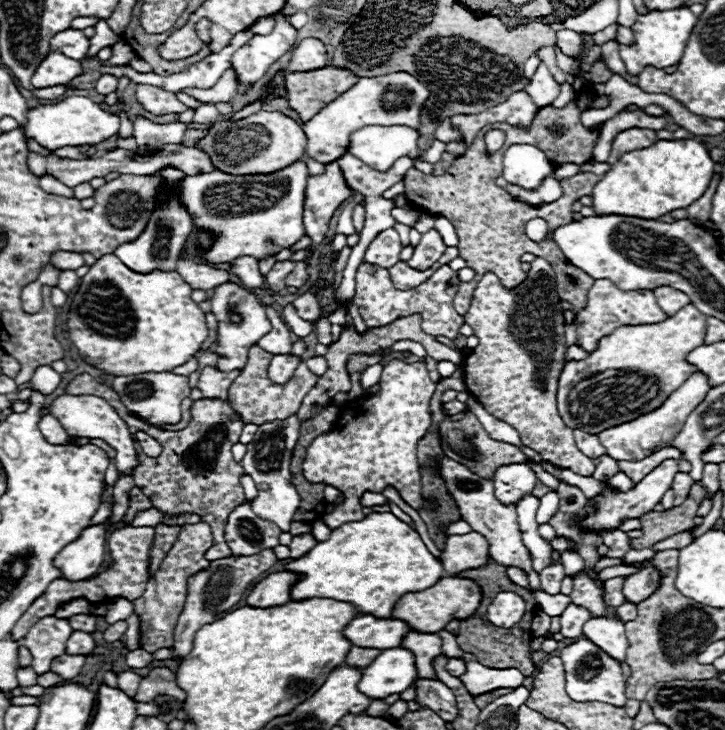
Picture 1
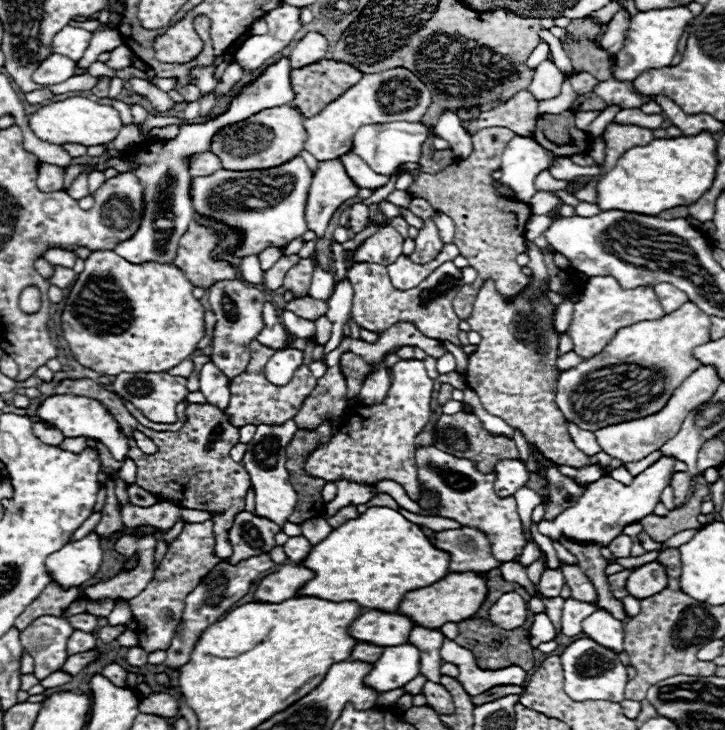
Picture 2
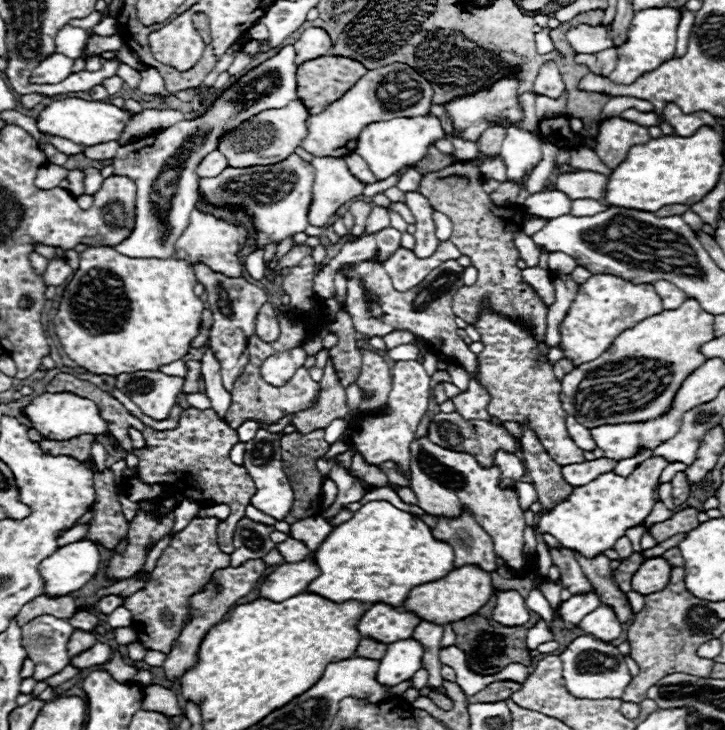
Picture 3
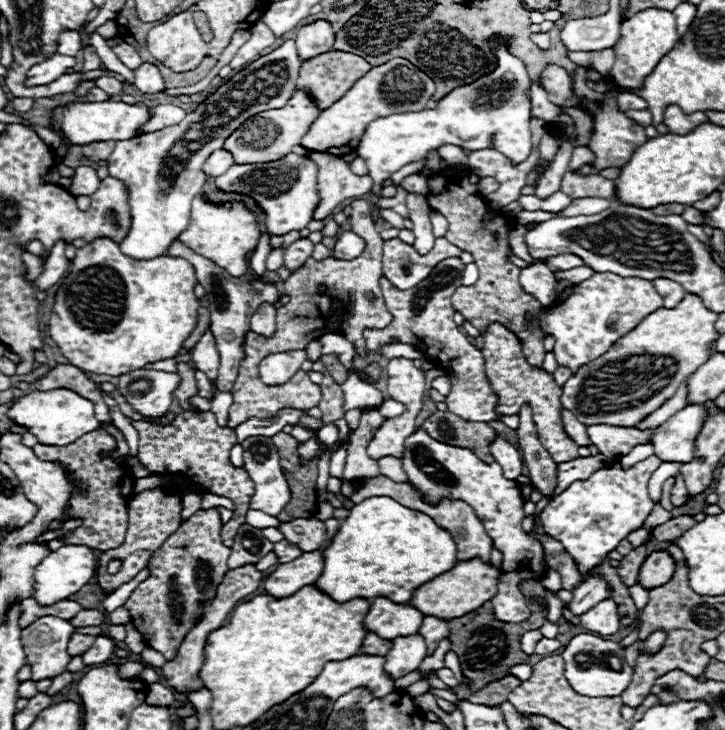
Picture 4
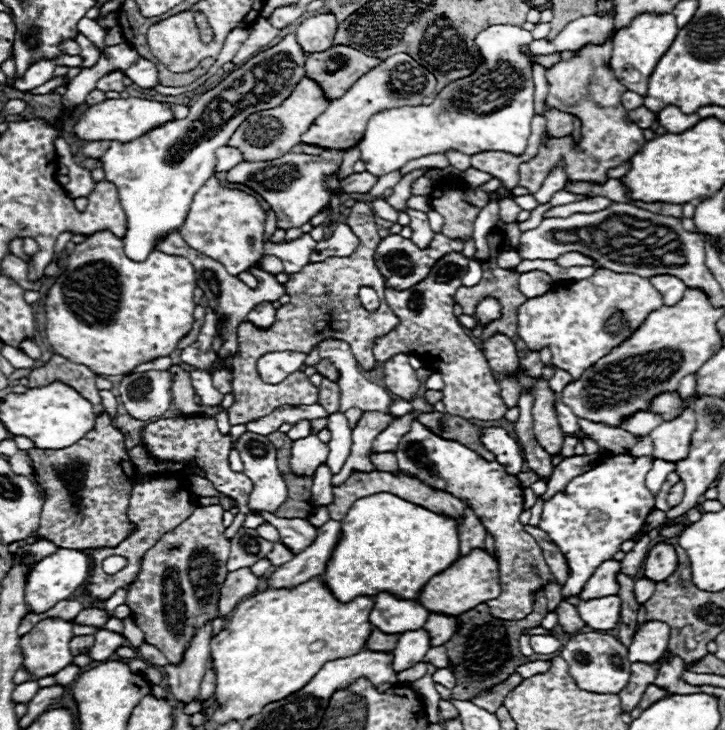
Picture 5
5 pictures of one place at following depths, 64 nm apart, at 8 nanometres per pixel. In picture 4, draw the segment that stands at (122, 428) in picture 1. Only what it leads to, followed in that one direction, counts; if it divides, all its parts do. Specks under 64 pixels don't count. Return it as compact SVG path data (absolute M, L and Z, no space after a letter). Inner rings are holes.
M56 388L56 390L32 390L18 398L8 410L10 422L26 428L26 432L34 434L40 444L46 446L66 446L78 440L80 436L96 430L100 422L94 416L94 404L80 394L68 390L68 388Z

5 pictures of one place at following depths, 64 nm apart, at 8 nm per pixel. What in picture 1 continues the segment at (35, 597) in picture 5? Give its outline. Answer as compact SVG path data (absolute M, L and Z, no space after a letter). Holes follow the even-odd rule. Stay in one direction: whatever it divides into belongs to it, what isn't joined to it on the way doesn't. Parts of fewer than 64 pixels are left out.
M104 524L82 530L82 536L56 554L52 564L60 570L60 578L80 582L96 574L104 562L106 528Z

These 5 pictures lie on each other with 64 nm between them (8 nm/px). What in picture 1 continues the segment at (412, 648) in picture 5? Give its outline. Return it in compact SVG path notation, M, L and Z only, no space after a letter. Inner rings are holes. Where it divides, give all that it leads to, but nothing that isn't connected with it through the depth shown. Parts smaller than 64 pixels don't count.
M398 646L382 650L382 654L364 668L358 688L376 700L394 692L404 692L416 678L416 656L408 648Z

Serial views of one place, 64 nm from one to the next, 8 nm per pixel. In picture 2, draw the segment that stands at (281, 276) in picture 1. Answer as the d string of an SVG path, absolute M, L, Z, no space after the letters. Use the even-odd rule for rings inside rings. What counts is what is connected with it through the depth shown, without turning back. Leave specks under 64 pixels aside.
M290 254L290 256L282 256L269 270L264 272L263 284L266 288L276 290L283 284L286 272L296 266L300 262L298 254Z

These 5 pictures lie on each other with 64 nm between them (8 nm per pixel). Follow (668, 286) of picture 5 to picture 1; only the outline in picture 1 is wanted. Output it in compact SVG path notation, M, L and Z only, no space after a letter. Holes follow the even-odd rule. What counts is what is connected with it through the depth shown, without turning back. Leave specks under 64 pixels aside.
M660 286L660 288L656 288L656 290L654 290L654 296L656 296L660 308L662 308L668 316L676 314L684 304L690 302L690 298L688 298L684 292L680 292L680 290L676 290L676 288L670 288L670 286Z

